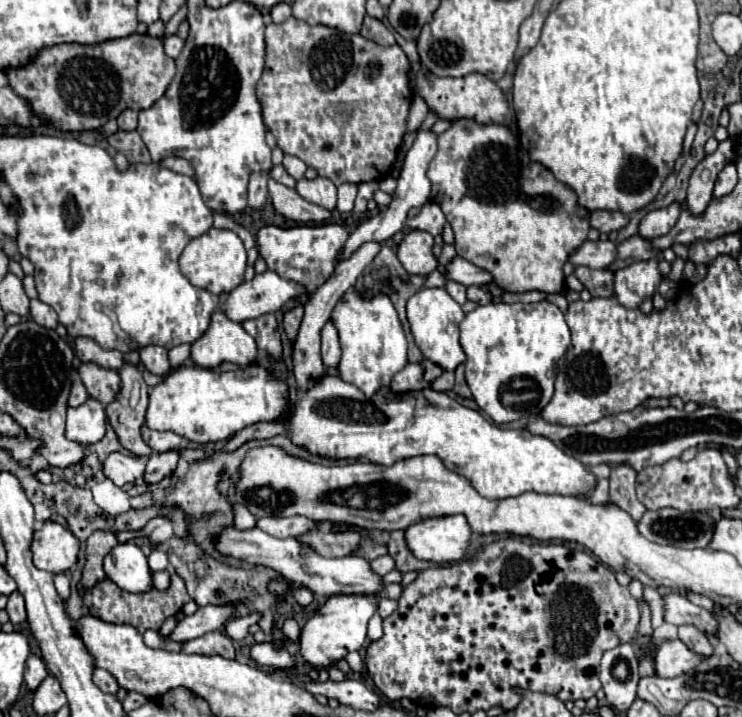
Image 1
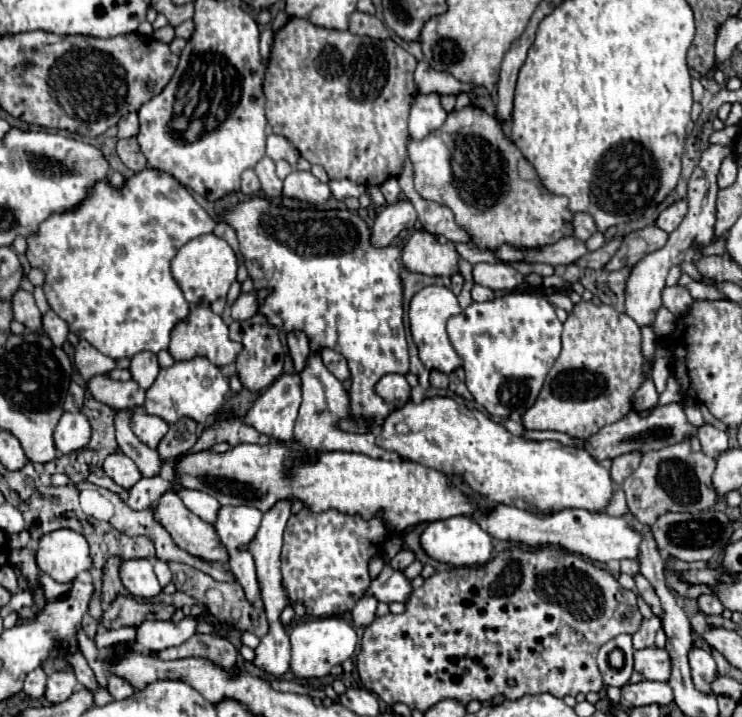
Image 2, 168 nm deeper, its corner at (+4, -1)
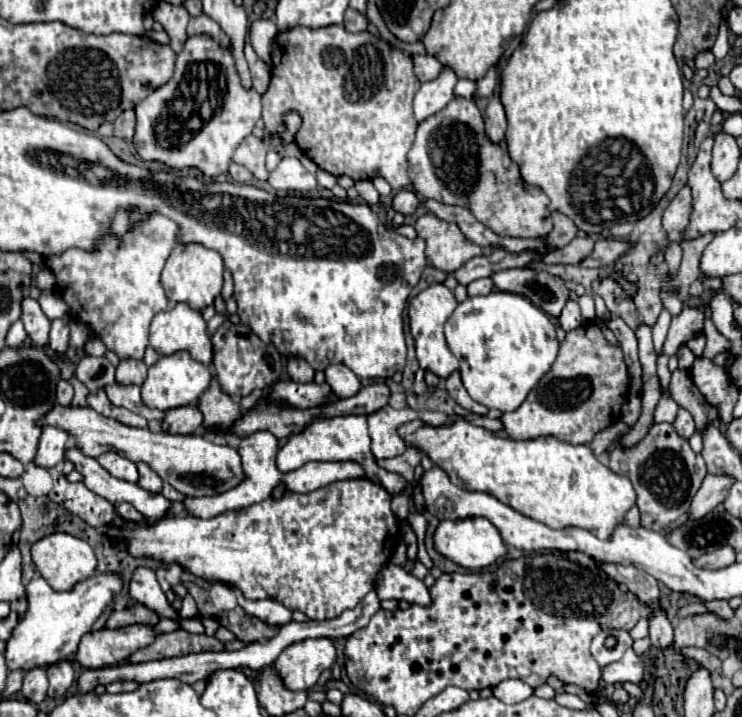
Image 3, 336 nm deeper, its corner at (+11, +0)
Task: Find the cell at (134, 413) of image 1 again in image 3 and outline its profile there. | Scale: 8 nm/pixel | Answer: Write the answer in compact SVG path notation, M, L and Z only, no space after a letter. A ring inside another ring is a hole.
M142 461L136 463L136 467L138 467L138 473L140 473L138 485L140 485L142 489L152 491L152 493L160 493L160 489L162 489L162 479L156 475L156 471L154 471L150 465L142 463Z

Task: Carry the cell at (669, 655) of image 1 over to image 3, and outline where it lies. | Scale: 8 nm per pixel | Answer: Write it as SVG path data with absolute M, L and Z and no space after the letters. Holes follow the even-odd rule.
M628 649L620 661L602 669L602 679L610 685L624 683L624 681L640 683L644 679L644 661L640 655Z

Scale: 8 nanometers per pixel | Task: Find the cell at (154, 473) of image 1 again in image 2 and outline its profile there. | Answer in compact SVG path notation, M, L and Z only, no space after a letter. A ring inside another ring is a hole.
M181 418L179 422L169 424L169 432L161 438L157 446L163 462L171 462L189 452L191 446L197 442L197 428L199 424L191 418Z

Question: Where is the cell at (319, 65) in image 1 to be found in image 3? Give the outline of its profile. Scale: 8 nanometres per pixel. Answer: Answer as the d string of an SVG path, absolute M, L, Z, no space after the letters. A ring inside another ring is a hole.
M330 25L330 27L322 27L322 29L308 29L308 27L292 27L288 31L280 31L274 41L272 41L272 79L270 79L270 87L268 91L262 95L262 119L266 123L266 131L268 133L282 133L286 131L284 125L284 115L292 109L300 115L302 125L296 131L296 145L302 149L302 153L306 157L310 157L320 169L332 173L332 175L348 175L354 181L364 181L364 179L374 179L374 177L384 177L392 191L398 193L402 189L406 189L410 185L408 179L408 163L406 163L406 153L412 147L412 141L416 137L416 127L418 123L412 117L412 97L416 93L416 89L420 87L420 81L416 79L414 71L412 71L412 57L402 53L400 49L388 45L384 39L372 35L370 31L364 33L348 33L342 25Z

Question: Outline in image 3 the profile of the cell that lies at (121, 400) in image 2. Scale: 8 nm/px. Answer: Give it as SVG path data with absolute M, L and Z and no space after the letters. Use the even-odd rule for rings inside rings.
M112 383L112 385L106 385L104 387L108 399L112 405L116 407L124 407L132 413L138 413L142 417L146 417L148 421L152 419L162 419L164 413L160 413L158 409L148 409L142 399L140 399L140 387L138 385L120 385L120 383Z

